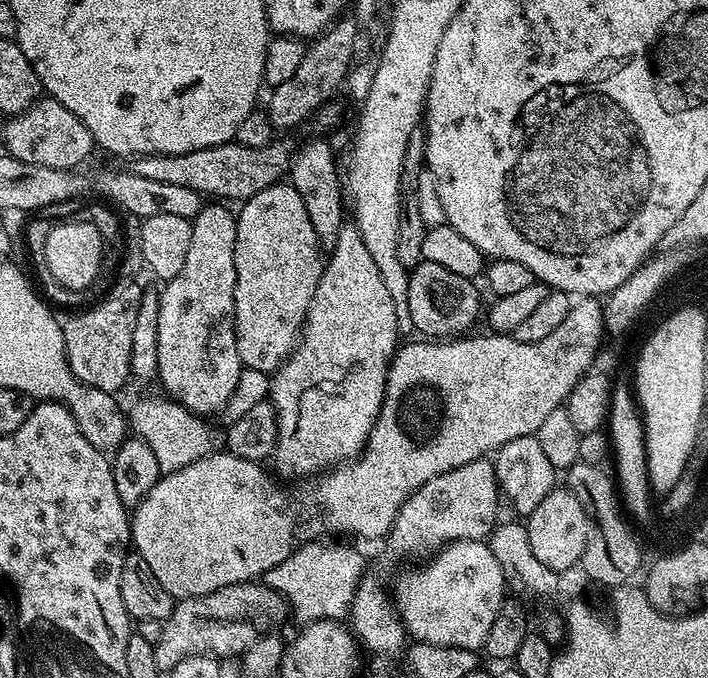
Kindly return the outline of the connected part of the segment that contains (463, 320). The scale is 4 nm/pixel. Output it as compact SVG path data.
M421 260L417 268L411 269L408 273L408 290L406 300L410 302L410 318L414 322L416 332L424 338L456 338L467 333L468 328L476 320L476 315L481 315L480 292L476 289L476 280L462 278L462 274L454 274L451 270L446 270L443 266L438 266L438 262Z

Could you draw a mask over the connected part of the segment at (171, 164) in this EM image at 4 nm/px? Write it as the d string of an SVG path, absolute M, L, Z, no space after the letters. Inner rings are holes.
M280 138L258 148L229 142L202 150L190 150L186 154L137 156L131 161L130 171L142 174L142 178L151 178L153 182L186 186L186 190L199 192L204 198L215 198L220 202L243 202L254 194L281 183L289 175L293 155L294 144Z

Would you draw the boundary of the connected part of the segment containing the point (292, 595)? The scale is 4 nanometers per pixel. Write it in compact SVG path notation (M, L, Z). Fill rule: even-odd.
M309 542L300 545L293 550L284 562L274 566L272 572L265 572L263 583L281 592L287 600L290 612L293 617L300 619L301 625L312 624L315 620L339 620L349 615L352 603L356 597L356 591L361 580L366 575L364 569L364 556L356 548L351 548L348 544L320 544L324 542Z

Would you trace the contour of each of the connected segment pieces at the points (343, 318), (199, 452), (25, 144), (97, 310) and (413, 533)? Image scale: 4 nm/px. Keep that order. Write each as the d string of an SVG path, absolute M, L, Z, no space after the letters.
M345 223L344 229L338 234L338 246L334 246L334 250L327 253L326 263L323 265L320 274L320 281L314 290L312 304L305 314L302 335L299 337L296 347L292 349L291 355L275 370L270 380L270 399L273 406L276 407L276 416L278 417L278 438L276 439L276 451L274 453L277 468L275 468L275 471L281 477L312 478L325 470L331 470L345 462L355 460L364 451L364 443L367 442L368 435L371 434L372 428L376 425L376 419L384 401L384 391L388 381L388 367L392 364L392 356L396 353L401 340L402 337L398 330L398 314L394 314L394 298L390 298L390 290L386 290L386 282L382 282L382 274L378 272L378 265L374 263L370 250L366 250L366 242L356 228L355 223Z
M167 395L144 396L136 400L126 412L129 429L139 439L154 450L154 458L158 458L158 466L161 473L167 474L174 470L182 470L182 466L190 466L198 458L208 456L217 451L225 443L226 436L223 431L211 428L207 419L197 416L184 408L177 400Z
M41 98L24 112L15 113L4 128L4 148L7 155L34 166L50 166L54 170L76 170L88 160L94 149L90 130L62 102Z
M128 288L125 292L70 317L68 321L63 321L64 349L68 365L86 386L116 394L119 393L119 388L130 380L131 347L138 310L138 292Z
M488 458L466 462L464 466L430 478L430 482L422 485L400 507L386 543L396 556L428 558L456 540L487 541L498 523L496 511L500 502L502 493L496 480L495 463Z

